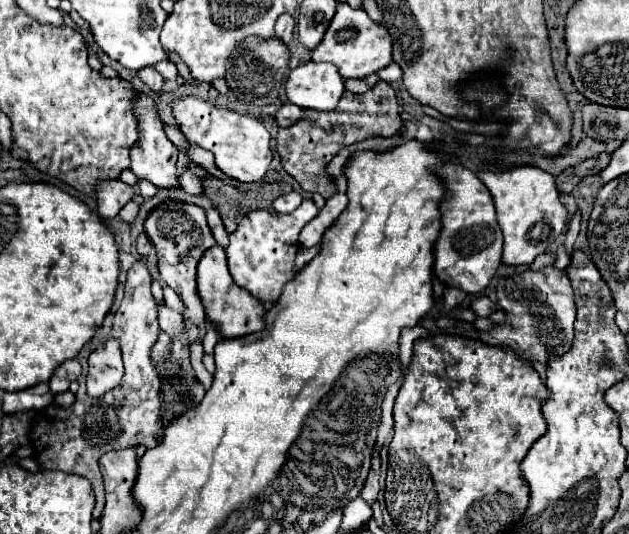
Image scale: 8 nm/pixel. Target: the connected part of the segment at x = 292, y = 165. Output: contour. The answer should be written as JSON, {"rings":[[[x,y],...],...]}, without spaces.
{"rings":[[[380,80],[372,90],[364,94],[344,92],[344,96],[338,102],[338,108],[332,112],[306,110],[300,122],[278,132],[276,150],[282,158],[284,170],[292,174],[306,192],[320,192],[324,198],[330,198],[336,192],[336,184],[326,176],[324,166],[332,160],[332,156],[338,154],[342,146],[366,138],[394,136],[400,126],[402,126],[402,118],[398,112],[396,92],[388,82]]]}

